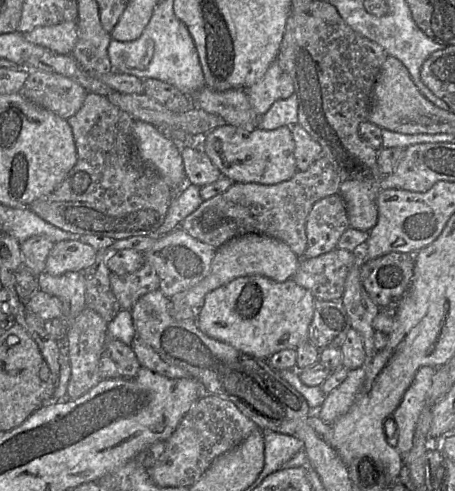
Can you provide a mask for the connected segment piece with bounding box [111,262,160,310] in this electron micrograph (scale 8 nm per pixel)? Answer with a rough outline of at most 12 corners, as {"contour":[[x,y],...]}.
{"contour":[[145,262],[127,275],[111,273],[121,308],[159,289],[155,268]]}

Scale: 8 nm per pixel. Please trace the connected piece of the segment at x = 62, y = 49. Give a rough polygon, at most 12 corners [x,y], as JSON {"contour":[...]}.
{"contour":[[77,21],[37,27],[28,42],[53,53],[72,55]]}

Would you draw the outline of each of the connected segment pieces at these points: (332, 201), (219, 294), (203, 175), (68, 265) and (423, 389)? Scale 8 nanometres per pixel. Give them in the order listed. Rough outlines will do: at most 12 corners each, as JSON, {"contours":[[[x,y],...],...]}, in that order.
{"contours":[[[339,192],[315,202],[300,258],[332,251],[349,226]],[[293,279],[209,292],[199,329],[255,358],[308,341],[315,297]],[[198,143],[182,147],[187,181],[199,187],[221,177]],[[80,240],[56,242],[45,271],[85,271],[97,252]],[[421,367],[392,414],[403,465],[437,368]]]}

